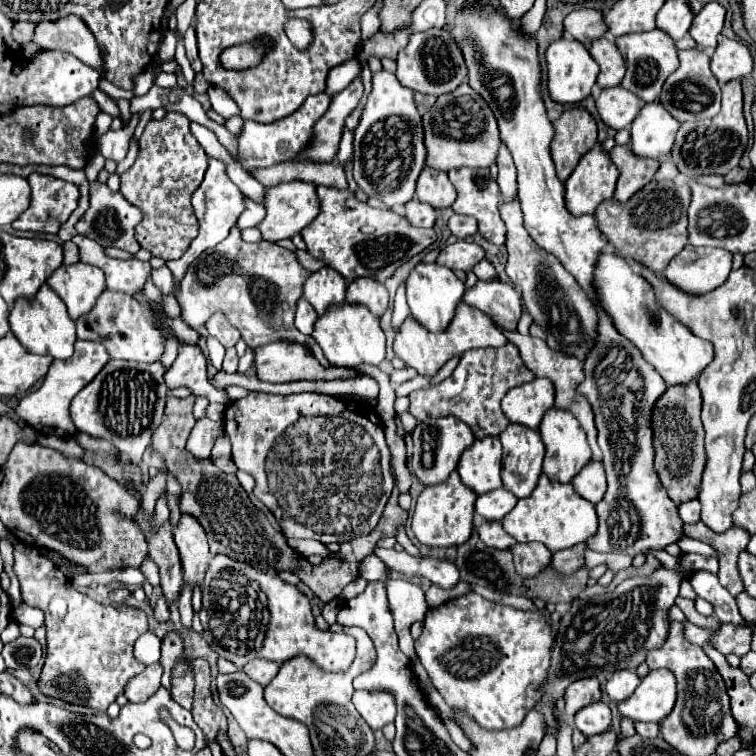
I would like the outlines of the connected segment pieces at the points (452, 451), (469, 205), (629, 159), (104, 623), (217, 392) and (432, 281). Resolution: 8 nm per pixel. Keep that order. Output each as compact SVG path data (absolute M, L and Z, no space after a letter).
M451 415L419 421L417 427L413 429L411 437L413 437L411 469L413 469L413 475L425 485L435 485L435 483L445 481L449 477L449 473L457 467L457 461L459 461L461 453L467 447L471 447L473 441L475 441L473 431L469 429L469 425L465 425L461 419L451 417Z
M463 167L463 169L449 171L449 179L451 179L451 183L457 189L457 199L453 203L453 211L455 213L463 213L463 215L473 215L477 219L477 223L479 223L479 233L487 241L491 241L495 245L503 245L505 243L505 223L501 221L499 211L497 211L501 193L499 193L499 187L493 181L489 169L469 169L469 167Z
M615 145L609 151L611 161L619 169L619 181L615 189L615 199L625 203L631 195L635 195L645 183L649 183L659 169L659 161L635 157L629 145Z
M25 543L15 547L15 573L21 583L22 600L45 611L47 659L39 689L45 695L67 703L107 711L117 695L123 693L125 683L145 669L145 665L135 659L133 647L149 629L147 615L131 605L101 605L79 593L69 579L37 551L37 547Z
M195 345L179 347L179 355L171 369L165 373L165 381L171 389L187 387L197 397L207 397L209 402L224 404L229 396L224 389L217 389L207 381L205 355Z
M419 263L407 277L407 303L411 309L411 317L419 321L423 327L427 327L433 333L441 333L449 327L455 307L463 299L465 285L463 281L447 267L441 267L437 263Z

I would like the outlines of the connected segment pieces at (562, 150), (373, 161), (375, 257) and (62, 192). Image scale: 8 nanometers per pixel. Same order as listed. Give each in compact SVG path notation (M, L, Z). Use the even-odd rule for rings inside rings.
M573 107L563 111L553 127L555 137L551 141L551 157L553 163L557 163L557 177L567 181L585 151L593 149L597 143L597 123L583 107Z
M379 71L373 75L373 91L355 129L355 181L369 197L377 197L389 207L405 205L415 195L415 181L423 167L423 125L413 101L413 91L405 89L393 73Z
M317 185L317 197L321 211L313 223L301 231L301 237L307 243L307 251L315 259L325 261L347 281L357 277L371 277L383 283L399 265L433 245L437 239L433 229L419 229L393 211L373 209L367 203L357 201L349 189Z
M31 173L27 181L31 185L31 205L13 221L13 229L55 235L77 207L79 189L41 173Z

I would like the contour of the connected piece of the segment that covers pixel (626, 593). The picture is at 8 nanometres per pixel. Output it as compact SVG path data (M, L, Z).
M681 553L679 555L681 573L657 567L649 577L625 579L615 587L615 591L599 595L595 599L575 599L571 611L563 615L561 627L551 651L551 667L547 669L547 685L543 695L537 701L537 711L545 717L545 733L555 733L559 729L557 721L557 703L563 701L567 685L573 681L603 675L609 677L619 669L635 669L645 661L647 651L657 649L667 639L669 619L667 613L679 595L679 585L697 571L717 573L718 560L699 553Z

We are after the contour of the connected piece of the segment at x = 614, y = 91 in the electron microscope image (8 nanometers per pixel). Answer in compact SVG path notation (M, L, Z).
M611 87L603 89L601 95L595 99L597 113L603 119L603 123L615 131L629 129L641 107L645 105L637 95L625 91L623 87Z

